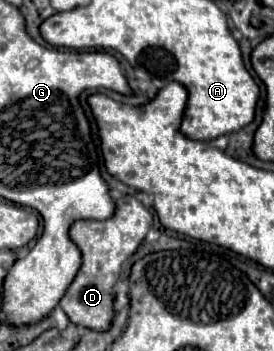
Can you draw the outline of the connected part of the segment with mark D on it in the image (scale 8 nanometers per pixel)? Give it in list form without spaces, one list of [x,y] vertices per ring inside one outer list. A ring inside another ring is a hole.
[[[121,196],[115,200],[115,214],[107,220],[77,220],[69,228],[71,240],[79,246],[83,264],[61,298],[61,308],[69,316],[69,320],[77,326],[85,326],[91,330],[107,330],[113,318],[113,284],[119,278],[121,266],[127,258],[133,256],[147,230],[151,228],[153,216],[151,212],[135,198]],[[75,230],[75,232],[73,232]],[[89,258],[89,260],[87,260]],[[87,264],[87,266],[85,266]]]

